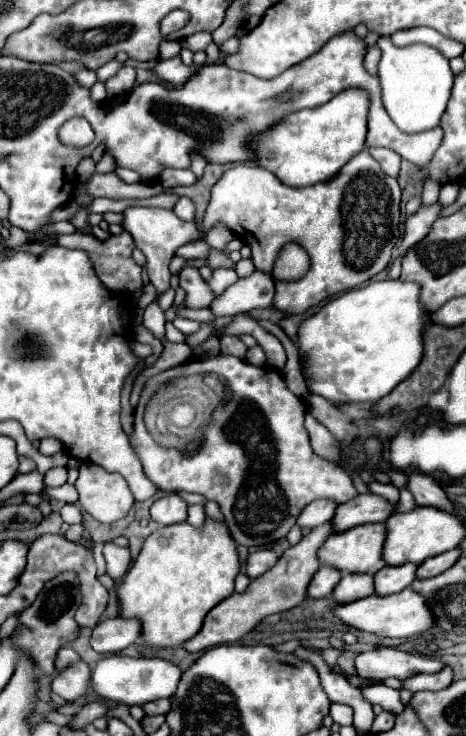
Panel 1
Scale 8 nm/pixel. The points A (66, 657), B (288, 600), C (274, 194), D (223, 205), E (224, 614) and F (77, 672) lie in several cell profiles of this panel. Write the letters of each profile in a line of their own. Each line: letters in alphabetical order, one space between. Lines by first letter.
A
B E
C D
F

